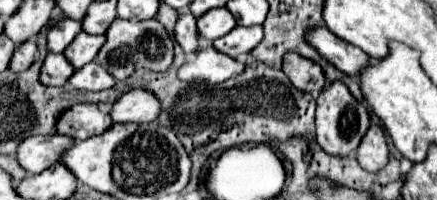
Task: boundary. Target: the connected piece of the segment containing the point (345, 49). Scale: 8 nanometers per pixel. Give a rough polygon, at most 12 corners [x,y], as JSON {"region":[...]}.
{"region":[[324,25],[308,29],[306,43],[348,75],[370,63],[362,49]]}

